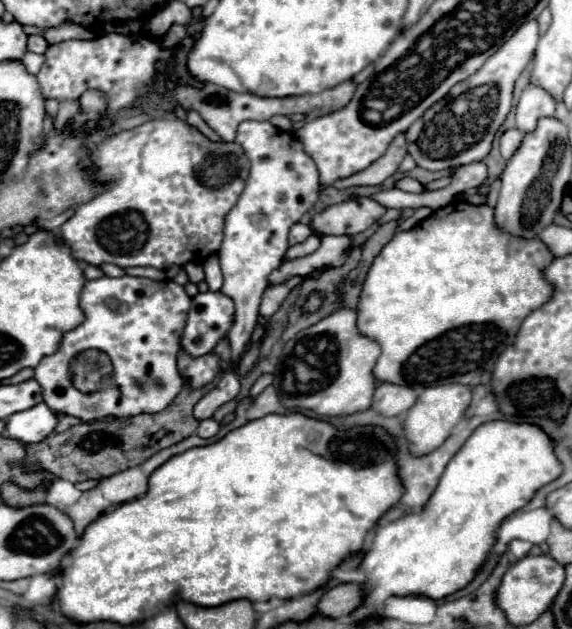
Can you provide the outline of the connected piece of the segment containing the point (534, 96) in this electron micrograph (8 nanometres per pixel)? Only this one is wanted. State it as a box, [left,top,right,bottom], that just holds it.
[515,84,555,132]

